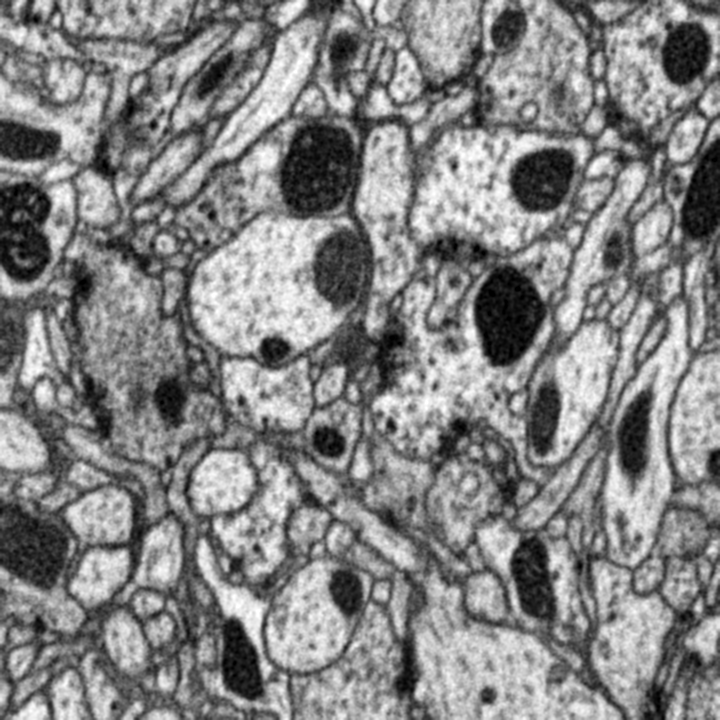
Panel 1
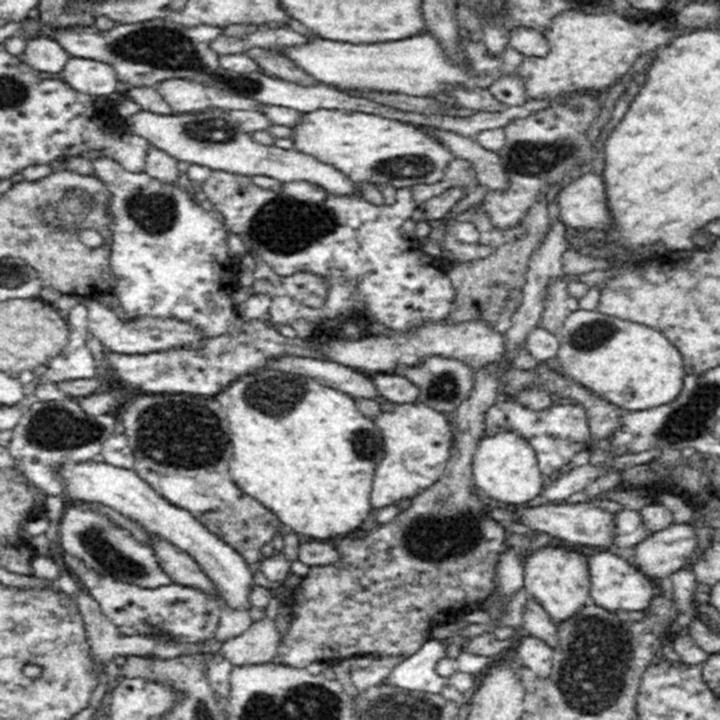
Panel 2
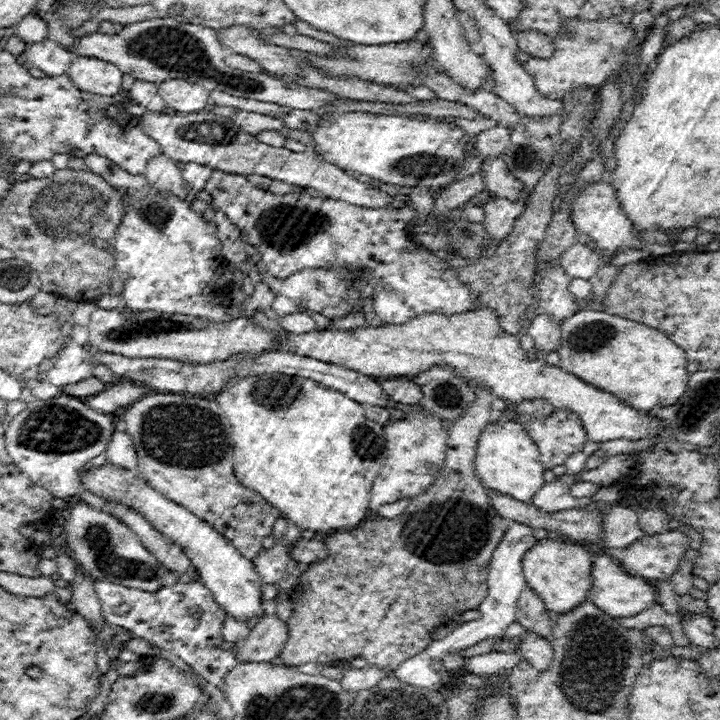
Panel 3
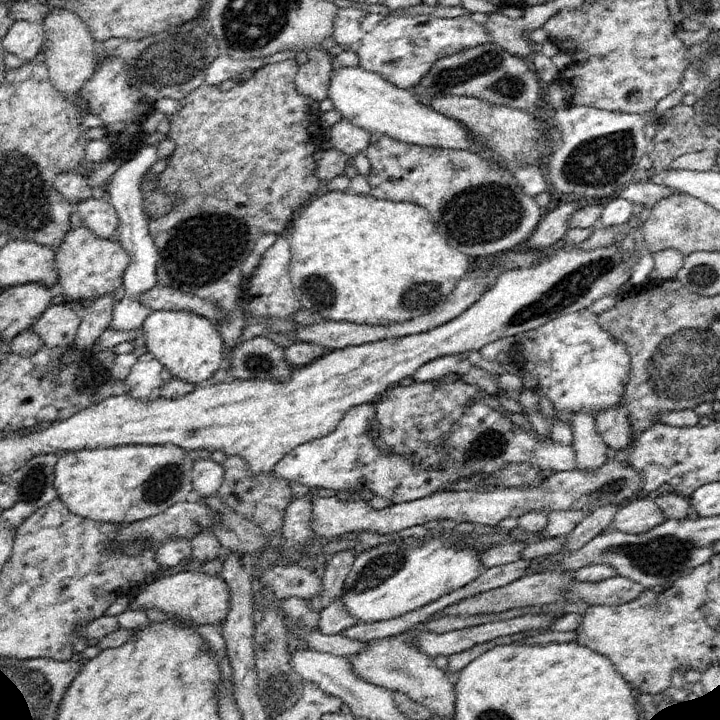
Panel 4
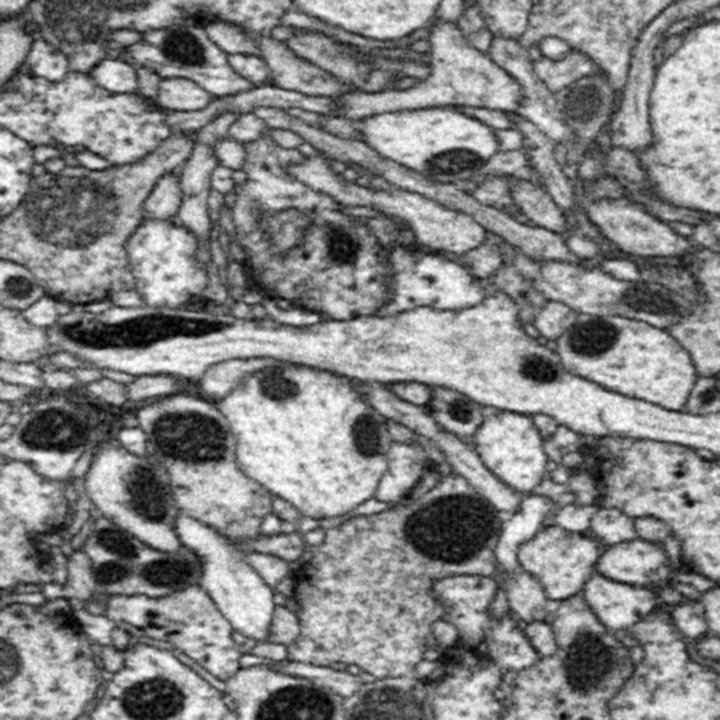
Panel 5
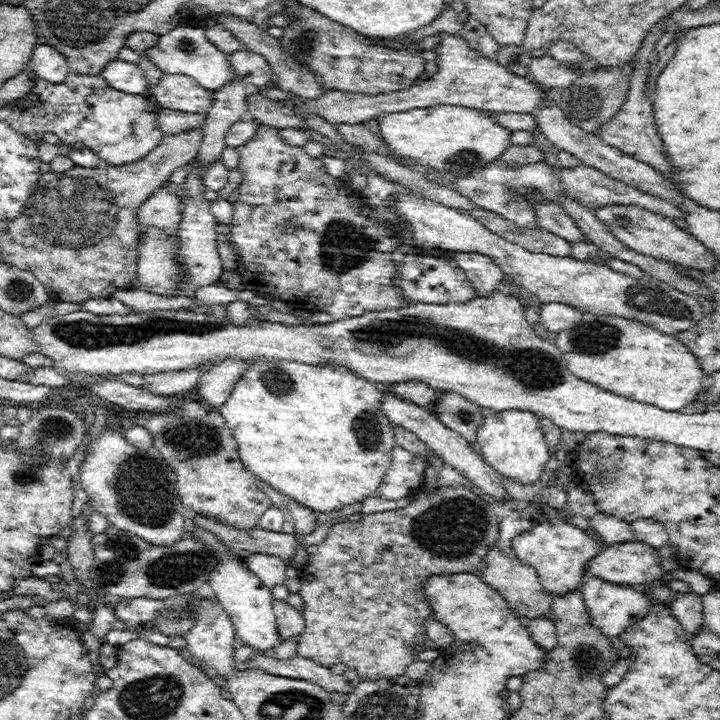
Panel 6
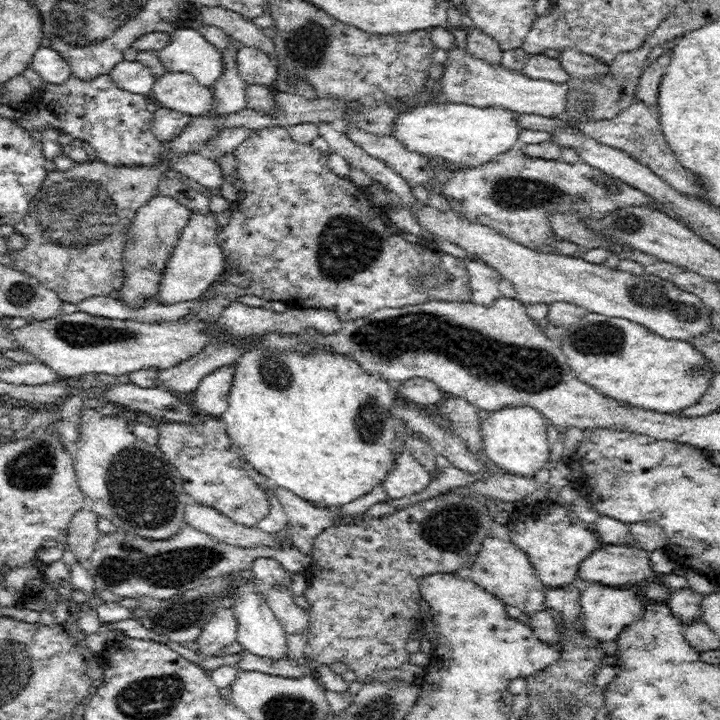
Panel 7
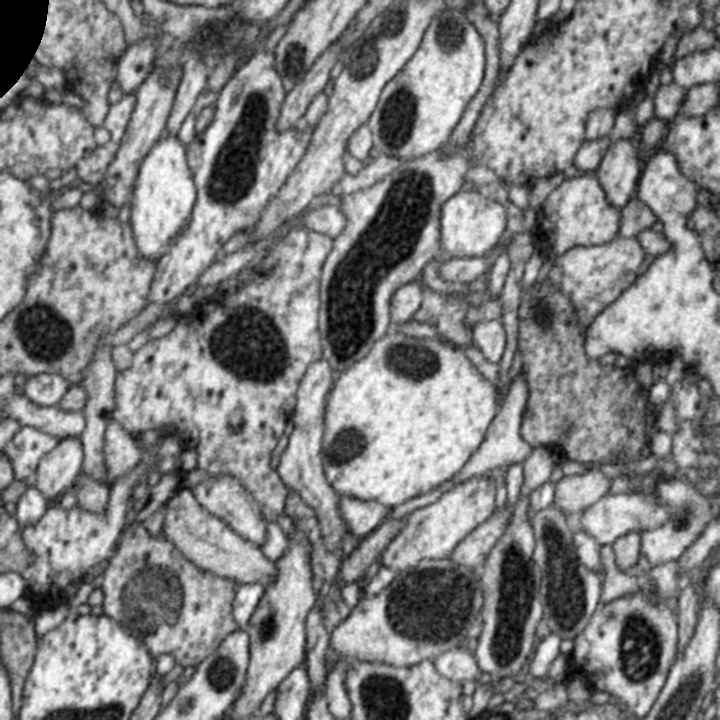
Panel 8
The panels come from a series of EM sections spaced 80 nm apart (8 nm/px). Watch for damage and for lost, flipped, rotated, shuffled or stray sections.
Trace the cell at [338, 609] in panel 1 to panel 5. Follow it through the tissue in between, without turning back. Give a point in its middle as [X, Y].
[624, 355]

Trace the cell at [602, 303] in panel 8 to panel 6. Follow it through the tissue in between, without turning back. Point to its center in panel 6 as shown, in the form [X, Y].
[517, 582]

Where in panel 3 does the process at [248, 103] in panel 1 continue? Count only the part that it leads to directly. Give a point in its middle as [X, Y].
[237, 586]

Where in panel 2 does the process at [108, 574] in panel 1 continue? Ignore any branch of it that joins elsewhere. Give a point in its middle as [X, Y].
[615, 585]

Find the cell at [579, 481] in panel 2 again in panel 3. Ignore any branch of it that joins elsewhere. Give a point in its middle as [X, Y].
[553, 496]

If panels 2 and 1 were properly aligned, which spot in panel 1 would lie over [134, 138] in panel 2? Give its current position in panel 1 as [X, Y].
[617, 175]

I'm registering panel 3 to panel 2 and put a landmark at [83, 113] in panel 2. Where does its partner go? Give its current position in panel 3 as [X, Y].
[83, 113]

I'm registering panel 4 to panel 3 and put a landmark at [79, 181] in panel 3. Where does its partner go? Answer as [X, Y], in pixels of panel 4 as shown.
[691, 394]

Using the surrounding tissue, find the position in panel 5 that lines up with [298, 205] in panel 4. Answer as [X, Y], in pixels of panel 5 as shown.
[346, 526]

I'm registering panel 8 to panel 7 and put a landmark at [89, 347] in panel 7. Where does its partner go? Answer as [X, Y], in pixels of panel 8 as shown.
[283, 620]

